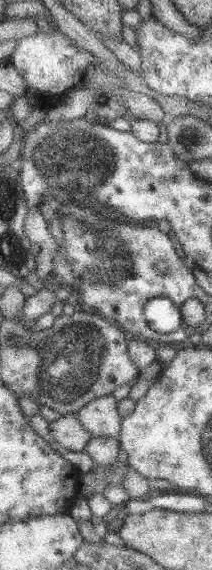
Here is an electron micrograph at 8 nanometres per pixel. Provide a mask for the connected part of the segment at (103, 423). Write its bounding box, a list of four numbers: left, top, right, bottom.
[75,395,121,437]

